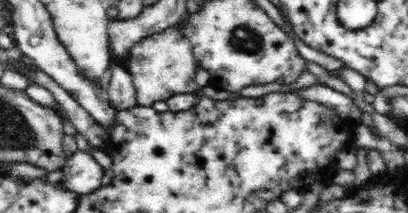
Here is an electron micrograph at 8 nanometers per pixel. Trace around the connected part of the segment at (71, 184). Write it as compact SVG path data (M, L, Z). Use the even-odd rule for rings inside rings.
M76 151L67 160L63 168L65 177L61 181L68 190L79 195L92 194L101 187L104 169L87 154Z

